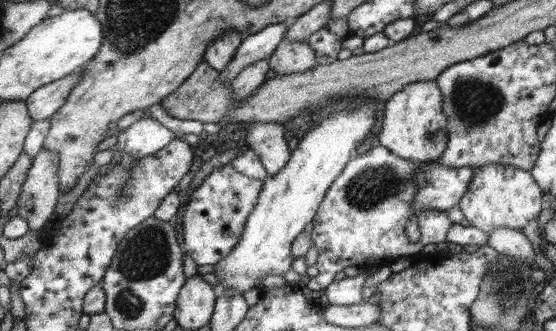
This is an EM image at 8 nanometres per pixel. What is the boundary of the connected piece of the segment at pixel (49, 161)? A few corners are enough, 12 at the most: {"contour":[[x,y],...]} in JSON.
{"contour":[[40,149],[17,200],[18,215],[43,233],[61,195],[58,153]]}

